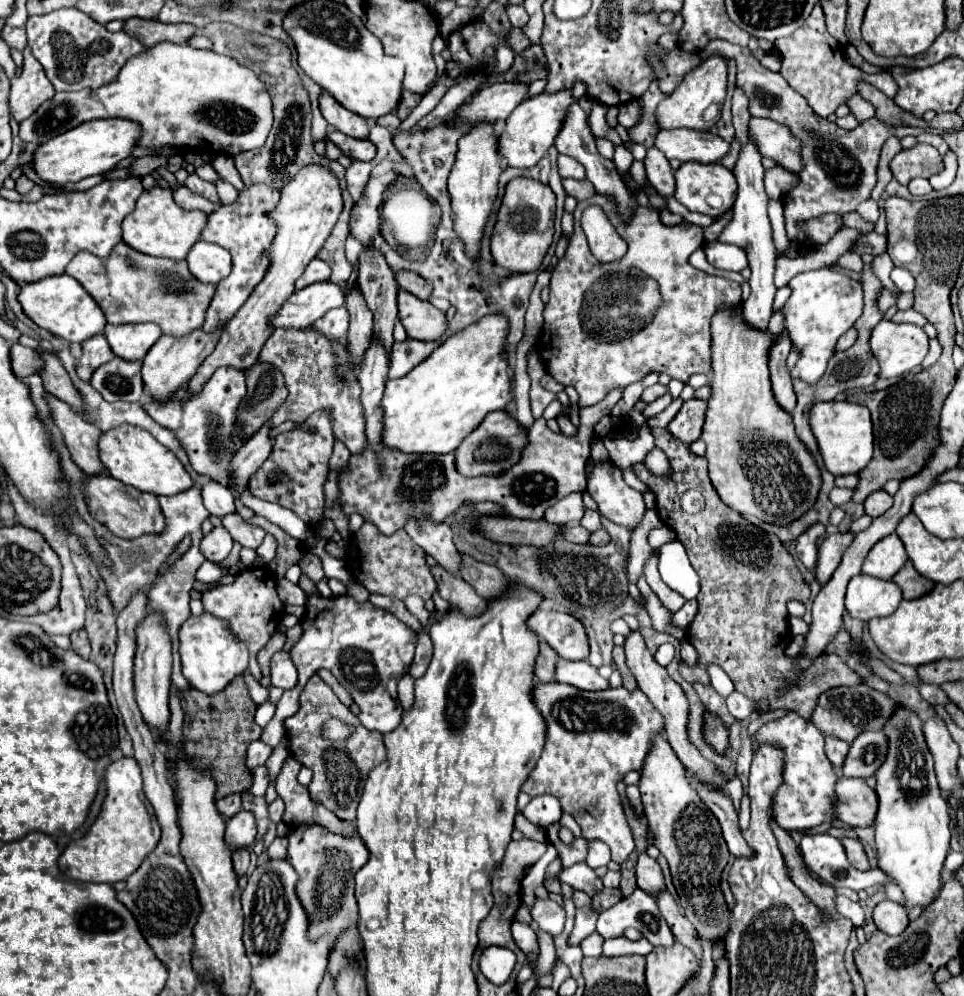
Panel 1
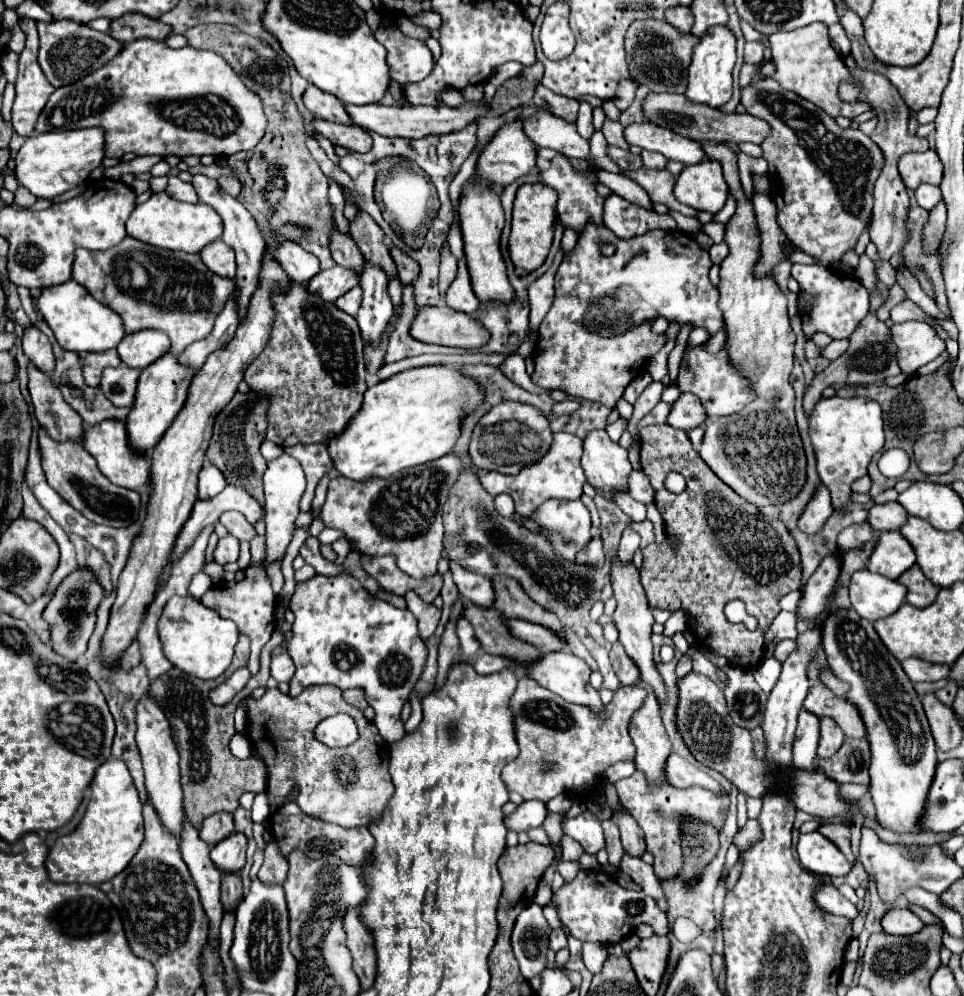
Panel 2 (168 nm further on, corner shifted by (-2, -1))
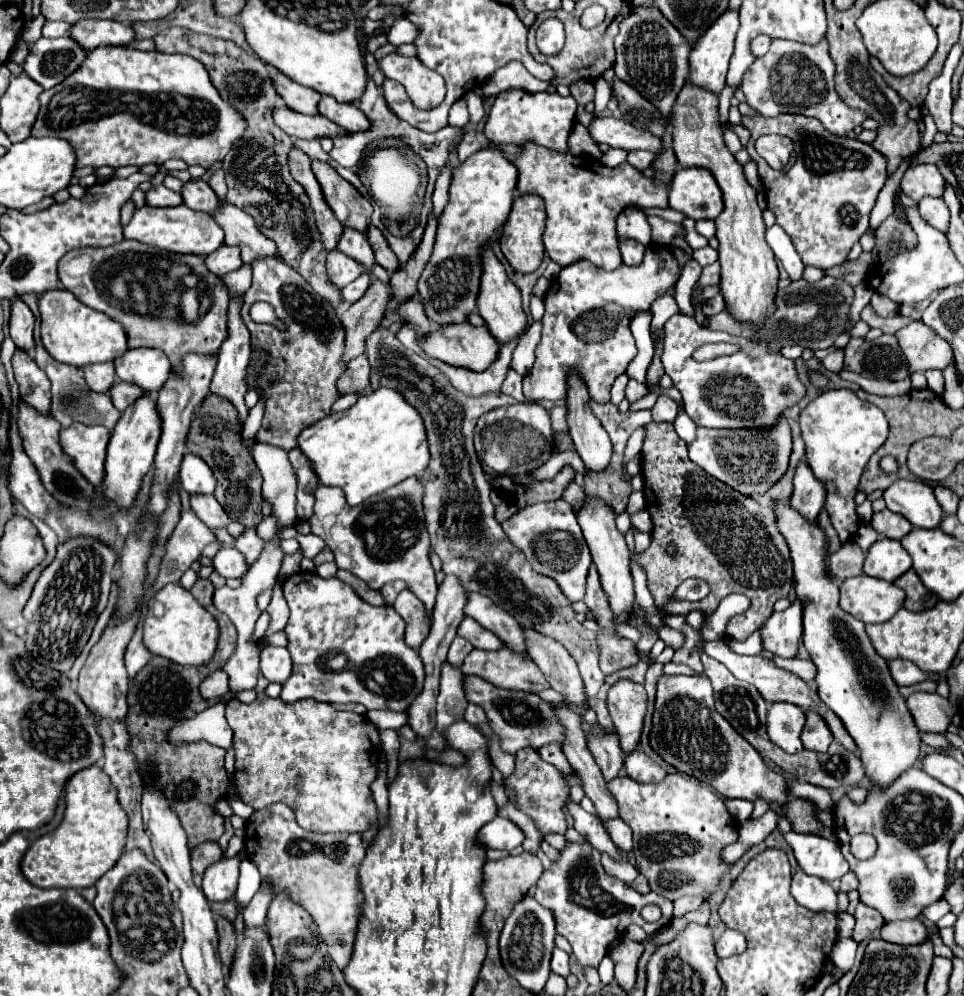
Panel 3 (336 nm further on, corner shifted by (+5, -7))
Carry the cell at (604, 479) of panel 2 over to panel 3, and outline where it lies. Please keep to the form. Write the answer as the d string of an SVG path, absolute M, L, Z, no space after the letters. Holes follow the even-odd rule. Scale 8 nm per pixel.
M572 373L568 391L568 427L570 437L576 445L576 453L584 461L586 469L602 473L608 469L612 459L612 443L600 421L592 415L588 403L588 391L584 383Z

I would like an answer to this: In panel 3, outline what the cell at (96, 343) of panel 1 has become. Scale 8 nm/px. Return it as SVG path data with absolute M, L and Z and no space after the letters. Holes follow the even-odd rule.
M96 363L84 367L84 379L92 391L108 393L108 387L116 381L114 363Z

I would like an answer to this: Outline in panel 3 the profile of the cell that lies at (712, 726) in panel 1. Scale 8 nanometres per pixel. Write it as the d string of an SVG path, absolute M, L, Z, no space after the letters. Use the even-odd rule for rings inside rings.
M662 675L660 677L658 693L656 693L656 711L652 717L650 745L654 747L654 751L662 755L666 763L670 763L672 767L676 767L678 771L690 777L700 779L702 783L712 785L720 795L728 799L746 799L746 801L764 799L766 803L778 803L780 807L784 807L790 799L788 781L780 773L772 771L756 753L756 749L742 735L738 735L718 711L714 711L714 691L706 675L672 675L672 677Z

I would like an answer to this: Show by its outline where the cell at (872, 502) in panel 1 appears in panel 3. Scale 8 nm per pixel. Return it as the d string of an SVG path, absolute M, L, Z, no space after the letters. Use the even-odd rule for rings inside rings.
M888 509L872 515L872 527L880 537L888 539L902 539L912 529L912 525L902 515L896 515Z

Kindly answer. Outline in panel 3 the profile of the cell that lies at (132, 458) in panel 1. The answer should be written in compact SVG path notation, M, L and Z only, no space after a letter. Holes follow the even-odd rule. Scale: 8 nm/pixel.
M72 423L72 427L60 431L60 443L66 455L70 455L76 463L76 469L84 473L84 477L100 487L104 481L104 461L106 461L106 445L110 439L110 431L106 427Z

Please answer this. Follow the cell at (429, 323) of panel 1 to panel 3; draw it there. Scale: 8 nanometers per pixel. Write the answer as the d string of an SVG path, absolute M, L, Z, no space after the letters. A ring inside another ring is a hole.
M470 323L438 325L428 335L418 337L418 341L420 341L420 347L428 353L428 357L440 359L450 365L468 367L472 371L484 371L484 367L488 367L492 363L492 359L496 359L496 351L498 351L498 343L496 343L496 339L492 339L492 335L488 335L488 329L474 327Z

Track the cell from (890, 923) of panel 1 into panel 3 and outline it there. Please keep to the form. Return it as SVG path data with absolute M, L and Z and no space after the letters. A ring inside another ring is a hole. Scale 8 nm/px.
M918 919L908 921L892 921L882 927L882 939L896 945L916 945L928 939L926 927Z

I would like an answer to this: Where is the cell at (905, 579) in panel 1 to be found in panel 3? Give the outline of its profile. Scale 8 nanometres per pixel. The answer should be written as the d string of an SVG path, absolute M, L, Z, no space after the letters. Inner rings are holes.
M912 569L906 571L902 577L898 577L894 583L900 589L904 589L906 593L904 607L908 611L924 611L924 609L934 607L938 601L938 595L932 593L928 587L924 587L924 583L918 579L918 575Z

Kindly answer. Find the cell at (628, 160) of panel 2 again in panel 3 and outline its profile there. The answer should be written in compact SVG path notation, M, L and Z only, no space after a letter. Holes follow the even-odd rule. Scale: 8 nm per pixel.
M580 123L574 125L572 135L568 137L568 143L572 145L572 153L574 155L584 155L586 153L586 155L592 155L594 159L602 157L602 151L600 151L598 143L590 137L588 129L584 125L580 125Z

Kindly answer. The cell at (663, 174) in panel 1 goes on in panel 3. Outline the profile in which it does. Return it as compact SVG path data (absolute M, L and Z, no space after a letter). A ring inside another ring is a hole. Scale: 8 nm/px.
M630 151L628 153L628 163L634 165L638 171L644 171L644 169L652 167L654 159L656 159L656 155L652 155L648 151Z

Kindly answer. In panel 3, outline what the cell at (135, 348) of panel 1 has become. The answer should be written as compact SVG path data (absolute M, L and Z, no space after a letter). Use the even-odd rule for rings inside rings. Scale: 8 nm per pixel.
M140 347L128 349L114 359L116 375L120 381L134 383L144 391L158 391L172 371L172 363L160 349Z

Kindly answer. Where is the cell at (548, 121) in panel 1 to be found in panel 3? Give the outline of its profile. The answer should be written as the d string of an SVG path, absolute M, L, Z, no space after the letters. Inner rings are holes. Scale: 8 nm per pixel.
M498 147L476 151L460 163L452 175L450 201L438 219L436 247L418 283L426 317L438 325L464 323L466 315L476 309L476 295L480 287L478 249L492 241L498 235L498 227L506 223L518 179L514 163Z

